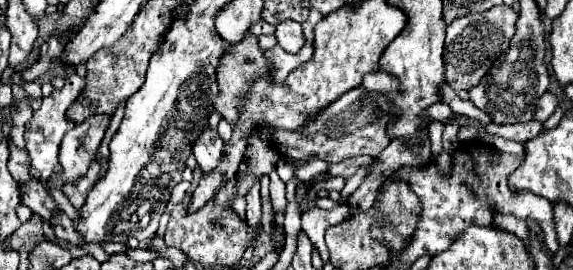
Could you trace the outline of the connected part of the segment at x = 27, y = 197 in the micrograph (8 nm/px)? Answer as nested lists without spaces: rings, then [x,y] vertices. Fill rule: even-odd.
[[[30,179],[28,183],[24,183],[20,187],[24,187],[22,201],[24,201],[24,205],[28,205],[32,209],[32,213],[38,213],[46,221],[50,221],[56,213],[60,213],[60,207],[48,195],[48,191],[44,189],[44,185],[38,179]]]

